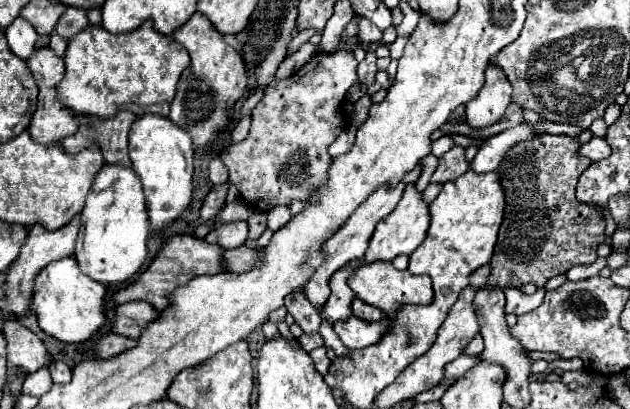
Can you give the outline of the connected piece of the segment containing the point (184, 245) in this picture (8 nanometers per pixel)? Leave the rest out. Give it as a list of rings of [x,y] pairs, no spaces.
[[[171,236],[163,242],[161,250],[157,252],[157,256],[151,260],[149,268],[135,280],[131,282],[129,286],[117,290],[111,300],[115,304],[125,304],[125,302],[131,302],[131,300],[145,300],[149,302],[155,310],[163,310],[167,308],[167,296],[187,284],[191,278],[195,276],[201,276],[201,274],[217,274],[221,272],[221,252],[223,248],[221,246],[215,246],[215,244],[209,244],[205,240],[199,240],[199,238],[193,238],[193,236]]]

